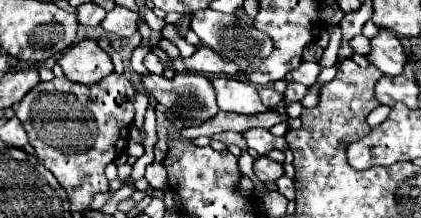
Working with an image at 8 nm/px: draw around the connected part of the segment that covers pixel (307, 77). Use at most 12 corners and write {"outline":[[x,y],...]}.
{"outline":[[319,63],[299,65],[285,75],[287,83],[303,83],[305,87],[317,81]]}

